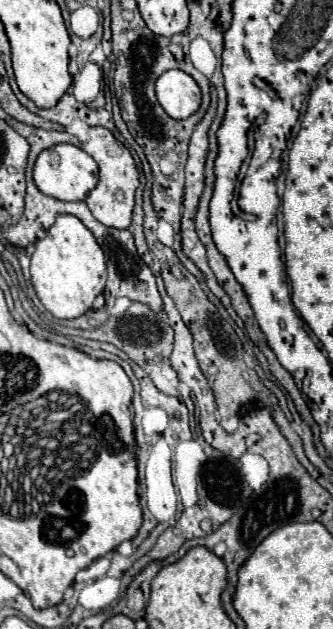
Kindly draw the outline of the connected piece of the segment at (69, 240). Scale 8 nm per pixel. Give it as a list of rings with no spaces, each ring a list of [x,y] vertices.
[[[60,215],[48,235],[36,241],[30,263],[32,285],[42,305],[58,319],[74,319],[92,309],[94,299],[106,287],[106,257],[94,235],[74,215]]]

